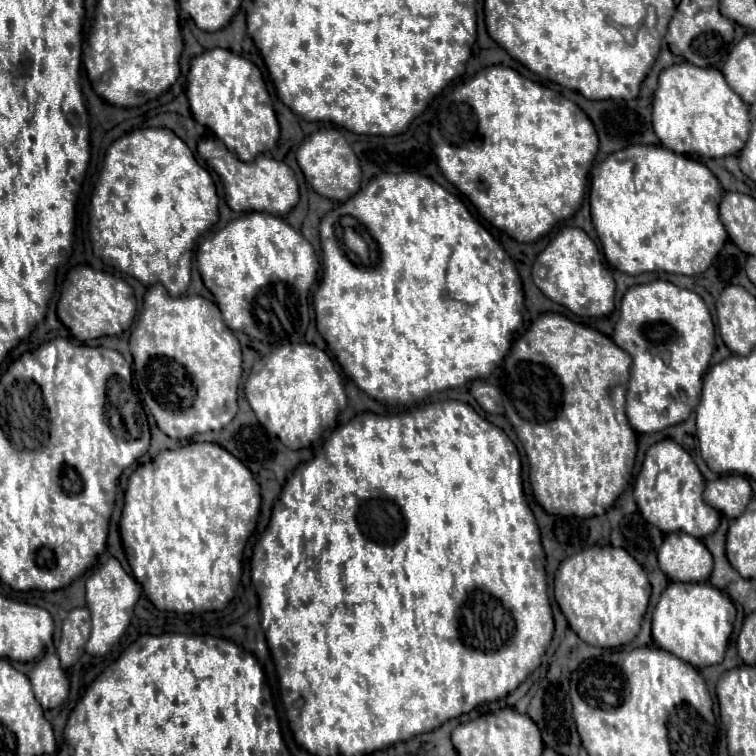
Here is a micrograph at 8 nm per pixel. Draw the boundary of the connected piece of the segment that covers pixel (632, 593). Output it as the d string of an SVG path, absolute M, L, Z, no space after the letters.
M592 546L560 564L554 578L554 598L568 626L586 644L616 648L636 638L648 608L650 582L642 566L624 548Z

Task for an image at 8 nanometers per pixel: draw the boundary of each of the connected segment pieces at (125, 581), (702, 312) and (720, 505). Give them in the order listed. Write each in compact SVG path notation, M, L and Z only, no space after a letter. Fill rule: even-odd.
M108 558L108 562L86 580L86 604L92 614L92 634L90 640L86 642L88 654L104 656L112 648L112 644L120 640L120 636L130 624L140 594L142 594L140 584L130 574L124 572L124 568L116 558Z
M656 279L632 286L624 294L612 340L632 356L626 414L638 434L680 424L698 406L702 380L715 350L715 334L712 316L696 292Z
M728 474L706 484L704 500L726 518L738 518L750 502L752 488L744 476Z

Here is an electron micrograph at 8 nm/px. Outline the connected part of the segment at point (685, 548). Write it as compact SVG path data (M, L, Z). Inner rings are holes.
M686 532L666 534L658 550L658 566L672 582L706 582L712 564L712 554L704 542Z

